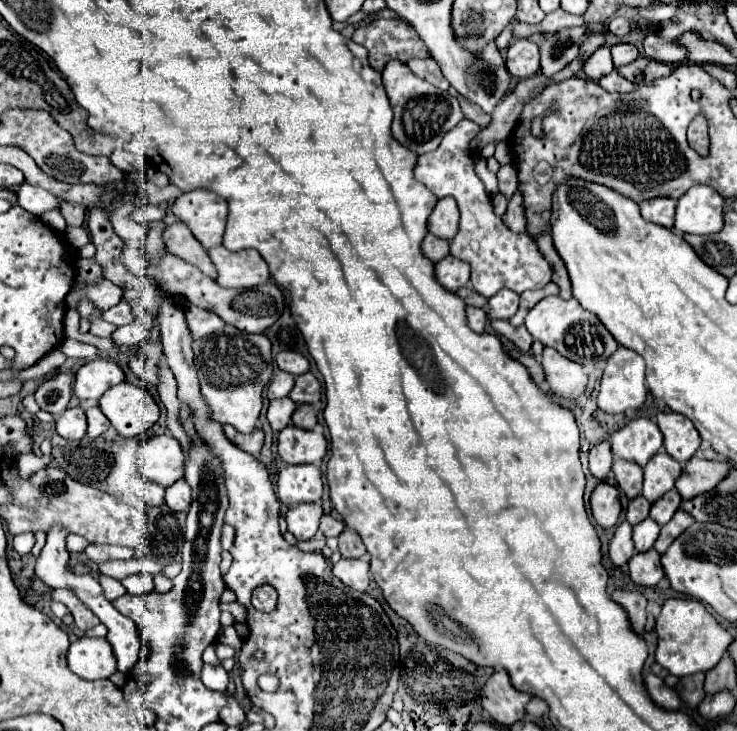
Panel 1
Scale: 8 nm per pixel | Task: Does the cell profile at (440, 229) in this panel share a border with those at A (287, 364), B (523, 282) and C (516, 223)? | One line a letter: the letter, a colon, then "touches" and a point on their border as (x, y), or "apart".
A: apart
B: touches (458, 212)
C: apart

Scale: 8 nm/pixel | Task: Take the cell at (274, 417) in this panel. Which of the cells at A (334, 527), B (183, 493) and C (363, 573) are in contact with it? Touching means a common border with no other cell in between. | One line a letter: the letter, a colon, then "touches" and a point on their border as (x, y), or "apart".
A: apart
B: apart
C: apart

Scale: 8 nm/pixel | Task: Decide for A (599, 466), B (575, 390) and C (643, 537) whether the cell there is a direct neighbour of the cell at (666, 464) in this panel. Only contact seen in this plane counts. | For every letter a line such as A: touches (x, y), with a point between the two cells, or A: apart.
A: apart
B: apart
C: apart

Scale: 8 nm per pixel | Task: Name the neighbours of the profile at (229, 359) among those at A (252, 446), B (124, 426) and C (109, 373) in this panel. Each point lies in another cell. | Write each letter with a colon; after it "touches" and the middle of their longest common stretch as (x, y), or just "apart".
A: touches (238, 431)
B: apart
C: apart

